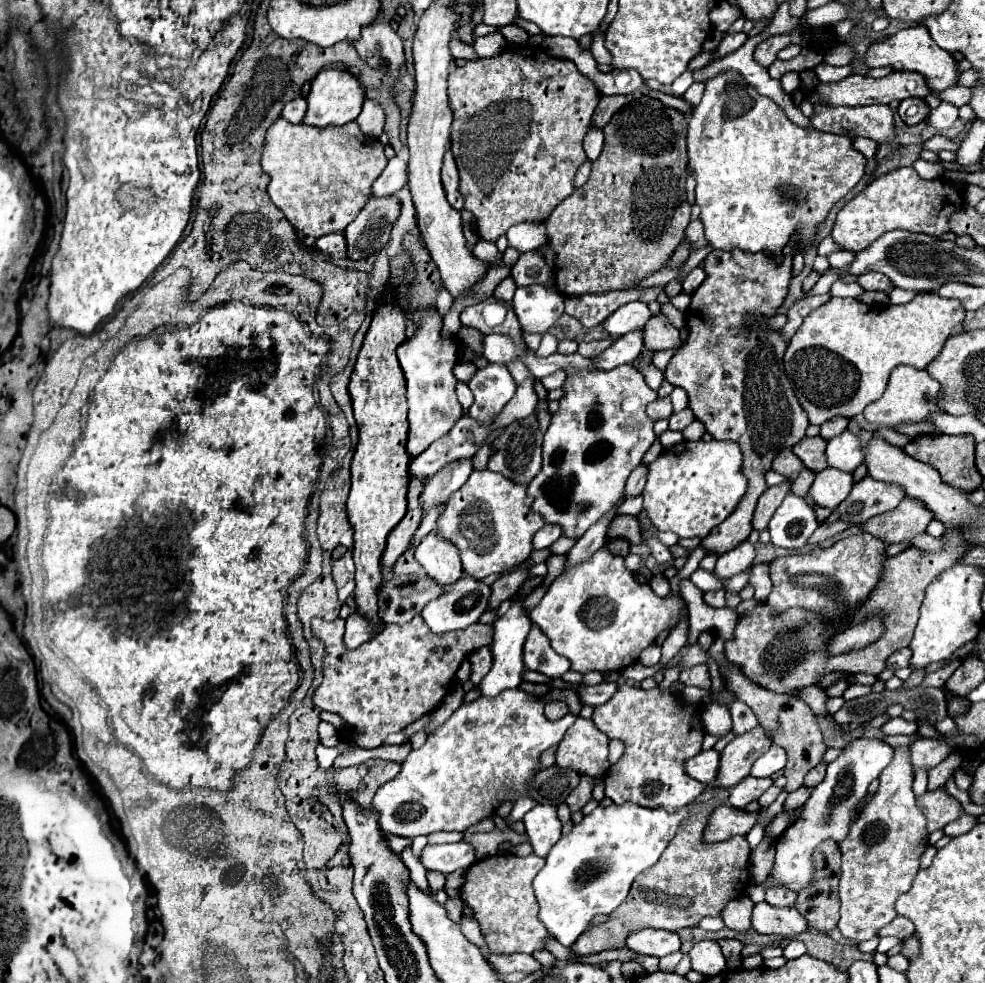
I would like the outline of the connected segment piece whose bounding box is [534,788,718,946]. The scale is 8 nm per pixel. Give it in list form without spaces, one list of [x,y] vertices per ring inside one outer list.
[[[706,788],[706,792],[700,798],[696,798],[688,808],[680,808],[676,812],[650,810],[650,808],[642,808],[642,806],[636,806],[632,802],[626,802],[620,806],[612,804],[608,808],[598,806],[592,814],[584,816],[584,820],[580,824],[576,824],[570,830],[570,834],[562,836],[552,846],[550,854],[546,856],[546,866],[534,878],[534,890],[536,890],[536,898],[538,898],[538,906],[540,906],[538,918],[546,926],[546,930],[562,946],[572,946],[576,942],[576,938],[588,928],[590,920],[596,914],[612,914],[626,900],[630,884],[634,882],[634,878],[658,862],[660,854],[668,846],[668,842],[676,836],[678,828],[686,820],[692,818],[694,806],[702,806],[702,804],[712,802],[716,798],[716,794],[718,794],[718,790]]]

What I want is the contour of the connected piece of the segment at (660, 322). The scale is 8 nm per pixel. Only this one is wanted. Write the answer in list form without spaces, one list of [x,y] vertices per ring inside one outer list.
[[[652,314],[650,320],[642,328],[644,332],[644,346],[648,350],[666,350],[666,348],[678,348],[682,346],[680,342],[680,332],[670,324],[668,316]]]

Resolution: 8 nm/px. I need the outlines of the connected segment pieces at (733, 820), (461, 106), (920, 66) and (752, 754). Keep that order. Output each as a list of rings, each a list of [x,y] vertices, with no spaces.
[[[720,804],[710,816],[704,830],[704,842],[728,840],[736,834],[748,834],[750,828],[758,822],[758,812],[750,814],[746,810],[736,810],[728,804]]]
[[[508,46],[498,56],[454,68],[448,78],[448,102],[454,112],[450,150],[460,172],[464,210],[474,214],[480,238],[496,242],[514,224],[544,222],[574,192],[574,176],[586,162],[582,142],[600,102],[596,84],[580,74],[574,62],[554,58],[540,46]]]
[[[912,26],[912,28],[900,30],[894,36],[872,44],[868,48],[868,52],[864,54],[864,62],[866,62],[868,68],[886,66],[886,68],[892,68],[894,72],[904,72],[904,70],[918,72],[928,80],[928,88],[934,90],[934,92],[942,92],[948,86],[954,86],[954,82],[958,78],[958,70],[956,70],[954,58],[946,50],[938,48],[936,42],[932,42],[926,26]]]
[[[758,726],[752,732],[746,732],[738,738],[734,738],[722,752],[720,752],[720,766],[718,776],[708,786],[736,786],[742,778],[748,776],[752,762],[768,750],[770,738],[766,732]]]

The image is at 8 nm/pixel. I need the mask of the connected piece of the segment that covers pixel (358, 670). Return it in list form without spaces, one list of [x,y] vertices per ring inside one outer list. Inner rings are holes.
[[[414,616],[408,624],[392,624],[386,626],[376,638],[370,642],[358,646],[356,650],[346,650],[343,642],[343,631],[345,631],[346,620],[337,618],[333,622],[324,622],[320,618],[312,620],[312,634],[320,642],[324,642],[324,680],[314,690],[312,700],[318,708],[334,712],[342,718],[342,736],[352,738],[356,746],[360,748],[378,748],[384,744],[386,736],[392,732],[404,730],[414,720],[422,718],[424,714],[430,714],[440,706],[444,700],[456,670],[468,654],[474,650],[488,646],[492,642],[492,626],[490,624],[472,624],[466,630],[456,630],[448,634],[432,634],[428,626],[424,626],[420,616]]]

